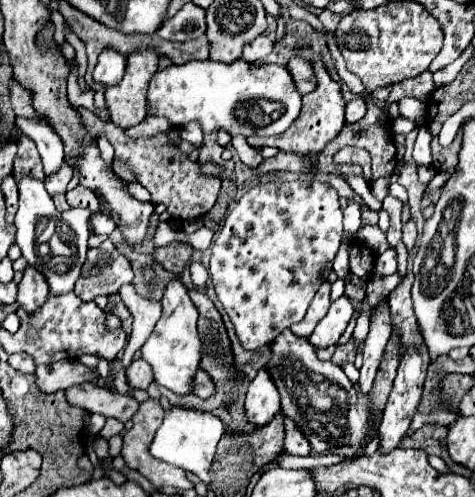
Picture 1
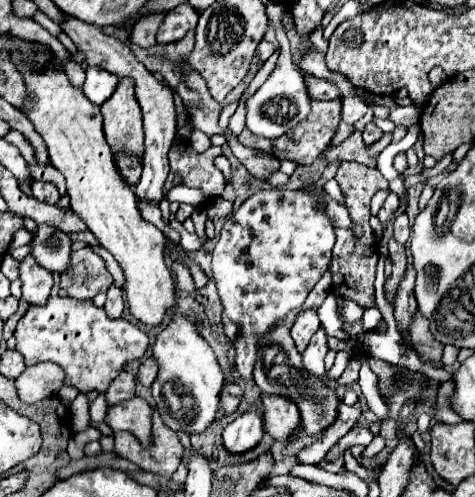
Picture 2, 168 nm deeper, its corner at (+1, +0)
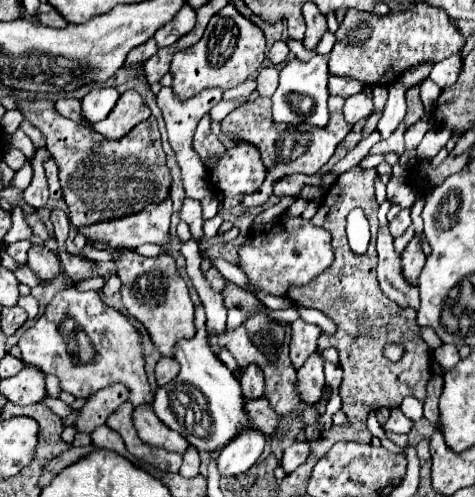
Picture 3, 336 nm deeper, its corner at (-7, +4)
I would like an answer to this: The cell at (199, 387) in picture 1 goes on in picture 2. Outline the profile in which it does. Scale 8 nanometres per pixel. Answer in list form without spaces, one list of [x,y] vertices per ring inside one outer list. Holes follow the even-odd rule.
[[[224,384],[220,390],[220,408],[226,414],[232,414],[242,400],[242,388],[238,384]]]

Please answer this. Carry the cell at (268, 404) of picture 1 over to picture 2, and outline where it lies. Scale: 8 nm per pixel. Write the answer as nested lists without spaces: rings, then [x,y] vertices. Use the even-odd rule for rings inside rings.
[[[250,406],[244,414],[232,420],[222,434],[224,446],[230,452],[246,452],[254,448],[264,436],[264,416],[258,406]]]

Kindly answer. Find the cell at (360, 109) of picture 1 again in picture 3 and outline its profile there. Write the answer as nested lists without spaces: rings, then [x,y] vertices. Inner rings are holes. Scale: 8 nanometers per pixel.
[[[364,92],[350,96],[344,104],[344,120],[348,124],[356,124],[358,120],[364,120],[372,114],[372,98],[368,98]]]

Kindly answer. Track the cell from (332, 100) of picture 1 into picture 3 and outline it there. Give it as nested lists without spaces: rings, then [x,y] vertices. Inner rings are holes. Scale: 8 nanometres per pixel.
[[[330,96],[328,106],[330,106],[330,124],[326,128],[312,128],[310,124],[300,124],[298,128],[292,128],[292,124],[276,124],[272,120],[272,100],[270,98],[256,98],[252,102],[246,102],[246,104],[234,108],[222,120],[222,134],[228,138],[238,138],[238,140],[254,144],[262,152],[262,162],[268,170],[268,176],[266,176],[262,188],[256,194],[242,198],[244,206],[250,208],[250,206],[266,204],[268,198],[272,196],[272,188],[274,188],[276,180],[282,180],[290,174],[312,176],[332,158],[336,146],[346,138],[346,134],[352,130],[352,126],[342,116],[344,98]]]

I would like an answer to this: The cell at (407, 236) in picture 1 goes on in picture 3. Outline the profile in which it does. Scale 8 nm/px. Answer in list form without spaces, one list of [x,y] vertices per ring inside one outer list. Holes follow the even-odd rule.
[[[402,208],[400,212],[398,212],[398,216],[388,224],[390,226],[390,234],[394,236],[394,238],[398,238],[398,236],[402,236],[404,232],[406,232],[406,228],[412,224],[412,218],[410,218],[410,208]]]

